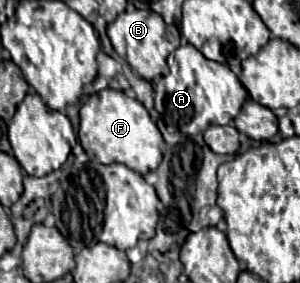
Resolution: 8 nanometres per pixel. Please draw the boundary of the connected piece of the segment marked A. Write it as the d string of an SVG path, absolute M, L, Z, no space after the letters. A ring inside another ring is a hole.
M183 44L167 58L169 74L154 86L154 106L183 134L201 134L207 126L229 124L247 100L247 90L227 64L207 60L195 46Z

